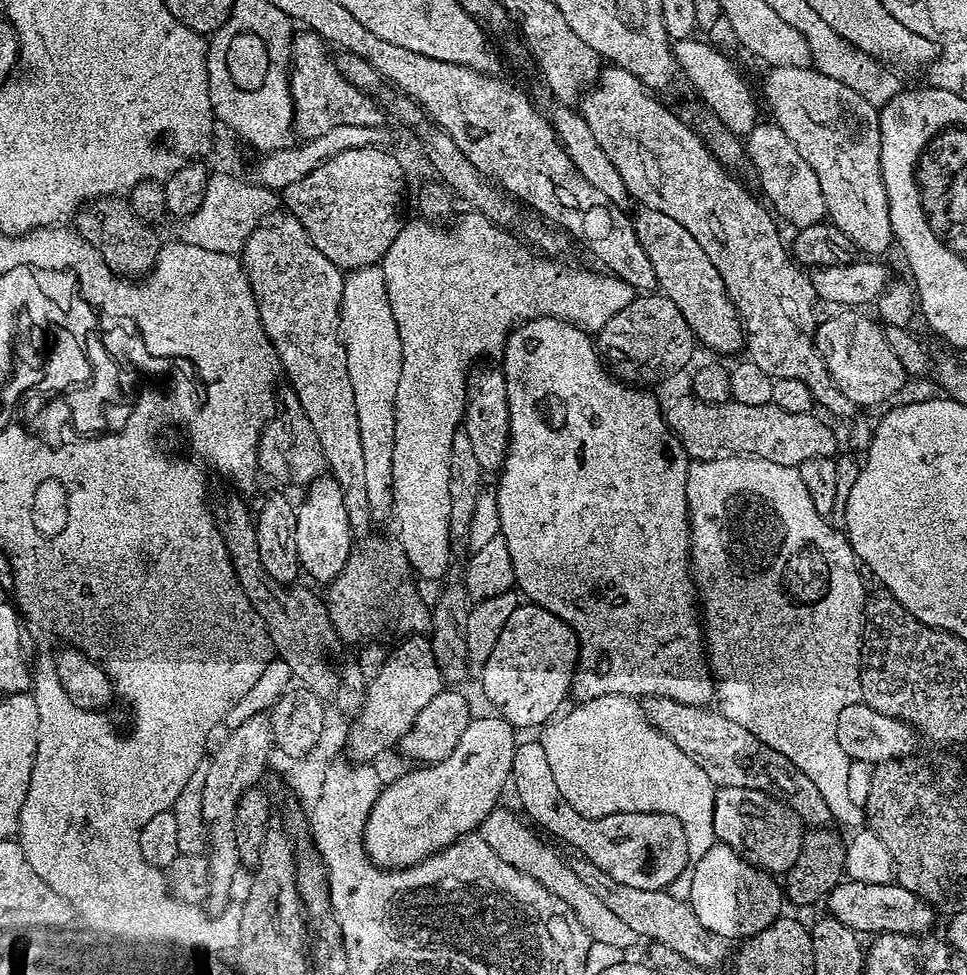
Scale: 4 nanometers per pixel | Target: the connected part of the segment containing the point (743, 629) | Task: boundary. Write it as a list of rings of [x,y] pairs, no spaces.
[[[717,456],[714,460],[698,460],[688,465],[688,477],[682,485],[682,491],[686,494],[686,502],[688,503],[688,526],[690,529],[690,572],[694,577],[695,587],[698,589],[699,599],[702,601],[702,632],[706,637],[706,656],[710,661],[711,671],[714,673],[714,696],[720,705],[718,710],[720,714],[730,720],[730,722],[738,722],[738,726],[742,726],[742,730],[750,730],[750,734],[754,734],[764,745],[770,746],[770,750],[778,750],[778,754],[782,754],[793,766],[798,770],[802,770],[802,774],[806,774],[806,778],[810,778],[810,782],[814,782],[818,794],[822,794],[822,802],[826,802],[826,806],[832,812],[832,820],[840,824],[860,824],[865,823],[863,807],[855,804],[848,797],[848,775],[854,769],[853,761],[848,759],[846,754],[842,754],[842,748],[838,746],[838,738],[836,737],[836,723],[838,722],[838,714],[842,714],[842,710],[846,710],[846,706],[861,703],[860,695],[860,637],[862,635],[862,621],[864,619],[864,606],[866,597],[864,597],[864,580],[860,577],[861,569],[858,567],[856,555],[853,554],[852,548],[848,544],[848,537],[843,531],[834,529],[828,525],[829,521],[814,510],[814,504],[810,502],[810,494],[803,484],[799,471],[795,468],[787,468],[786,466],[778,466],[774,462],[766,462],[757,456]]]

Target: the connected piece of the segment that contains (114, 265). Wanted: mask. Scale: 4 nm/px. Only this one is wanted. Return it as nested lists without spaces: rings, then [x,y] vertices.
[[[101,198],[83,205],[75,213],[74,231],[106,262],[112,273],[121,278],[133,278],[143,272],[149,273],[156,260],[157,249],[152,248],[149,227],[135,217],[127,199]]]

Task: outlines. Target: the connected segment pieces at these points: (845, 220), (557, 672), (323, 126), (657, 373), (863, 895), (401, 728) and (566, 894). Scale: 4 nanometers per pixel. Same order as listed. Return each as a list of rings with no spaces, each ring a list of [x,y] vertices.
[[[812,66],[769,67],[767,71],[764,96],[772,107],[771,119],[784,131],[784,139],[792,143],[794,150],[798,150],[798,154],[817,175],[818,186],[821,187],[822,196],[825,198],[827,219],[840,231],[845,241],[853,240],[864,251],[861,253],[880,254],[876,252],[884,252],[888,247],[893,247],[892,223],[888,213],[888,190],[880,176],[880,114],[877,105],[866,102],[862,94],[854,94],[850,86],[834,82],[834,78],[816,71]]]
[[[521,603],[506,618],[506,626],[502,626],[502,634],[498,634],[494,650],[490,650],[490,658],[486,658],[478,672],[480,688],[492,707],[489,709],[513,729],[539,729],[565,707],[564,699],[567,701],[572,691],[579,657],[580,643],[569,624],[537,604]]]
[[[300,30],[293,35],[290,51],[288,94],[292,97],[292,128],[301,141],[313,140],[334,126],[380,128],[386,112],[371,100],[369,93],[354,87],[335,63],[328,64],[329,47],[317,32]]]
[[[648,294],[637,295],[625,308],[618,310],[618,314],[614,314],[598,333],[601,357],[607,367],[629,386],[648,386],[644,384],[652,384],[671,372],[682,371],[691,362],[692,351],[698,348],[692,327],[670,298],[663,294],[644,295]]]
[[[841,881],[833,887],[824,900],[827,913],[852,932],[866,936],[882,933],[902,934],[903,936],[927,935],[936,918],[935,911],[920,896],[906,890],[899,883],[874,884]]]
[[[417,634],[409,635],[404,641],[397,646],[396,649],[389,651],[385,655],[378,670],[372,680],[367,681],[368,688],[362,692],[362,703],[359,705],[358,711],[355,713],[356,721],[352,724],[352,729],[348,732],[348,752],[347,755],[356,762],[372,762],[377,758],[379,752],[384,752],[388,747],[399,745],[400,739],[406,734],[406,730],[410,730],[410,726],[414,722],[414,718],[418,718],[418,714],[422,714],[422,709],[430,703],[430,698],[434,698],[442,690],[442,681],[440,679],[440,671],[438,664],[432,653],[432,641],[425,638],[424,640]]]
[[[498,806],[480,824],[478,835],[486,842],[486,846],[490,846],[490,850],[494,850],[494,854],[498,854],[498,858],[502,858],[502,862],[514,866],[514,870],[525,872],[546,890],[550,890],[550,894],[554,894],[564,902],[593,941],[606,942],[607,945],[625,950],[631,949],[631,944],[637,943],[638,940],[634,930],[630,930],[626,922],[621,922],[598,899],[598,894],[594,894],[594,890],[588,887],[585,879],[579,877],[548,845],[543,844],[539,840],[541,837],[519,815],[517,816],[507,812],[504,806]]]

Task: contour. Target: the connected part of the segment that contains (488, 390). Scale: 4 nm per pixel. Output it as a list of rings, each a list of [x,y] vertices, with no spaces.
[[[476,366],[468,373],[466,382],[466,400],[464,401],[464,419],[462,431],[470,438],[472,452],[475,455],[481,473],[499,473],[504,467],[504,459],[510,451],[512,434],[512,411],[508,408],[508,395],[503,371],[496,368]]]

